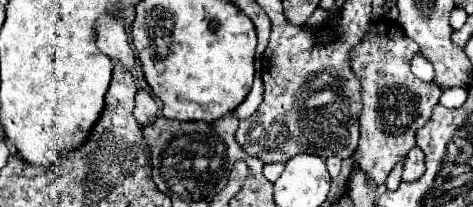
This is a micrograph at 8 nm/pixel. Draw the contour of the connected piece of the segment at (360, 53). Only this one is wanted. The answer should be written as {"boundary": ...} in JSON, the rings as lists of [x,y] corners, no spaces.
{"boundary":[[[381,17],[379,23],[371,23],[371,31],[349,51],[351,69],[361,81],[363,101],[359,117],[361,137],[353,159],[357,167],[377,185],[383,185],[401,155],[415,147],[417,129],[431,119],[433,107],[441,95],[435,83],[425,83],[411,73],[411,59],[417,53],[421,53],[419,45],[389,17]]]}

